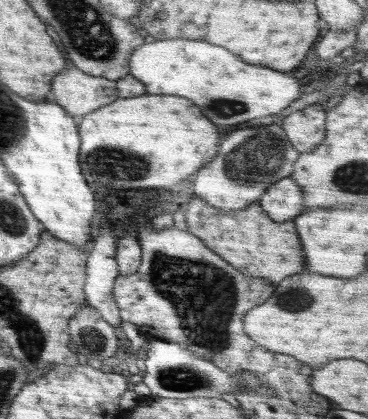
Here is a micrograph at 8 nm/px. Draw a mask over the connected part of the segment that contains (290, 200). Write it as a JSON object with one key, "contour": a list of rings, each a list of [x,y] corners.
{"contour":[[[291,177],[271,184],[257,203],[271,220],[277,222],[294,220],[304,212],[303,191]]]}

